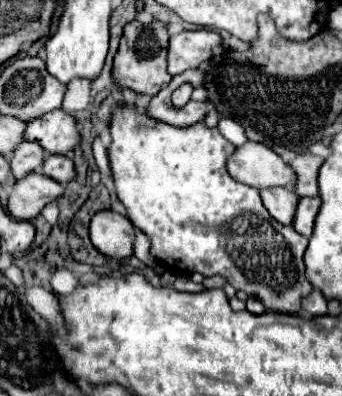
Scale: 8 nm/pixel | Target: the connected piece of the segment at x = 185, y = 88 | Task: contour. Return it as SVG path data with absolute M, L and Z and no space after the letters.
M188 83L180 85L180 87L172 93L172 103L174 103L174 107L184 107L184 105L190 101L190 95L192 95L192 85L188 85Z

